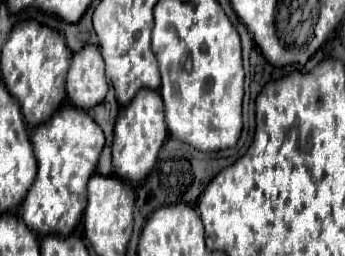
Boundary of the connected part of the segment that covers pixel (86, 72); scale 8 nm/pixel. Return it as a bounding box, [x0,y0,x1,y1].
[66,44,108,110]

